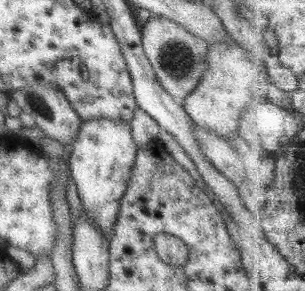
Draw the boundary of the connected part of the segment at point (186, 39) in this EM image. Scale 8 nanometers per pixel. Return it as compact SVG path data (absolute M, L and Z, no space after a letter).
M152 17L143 25L142 44L159 83L169 95L182 102L201 81L207 70L209 43L189 33L177 23L161 17Z

